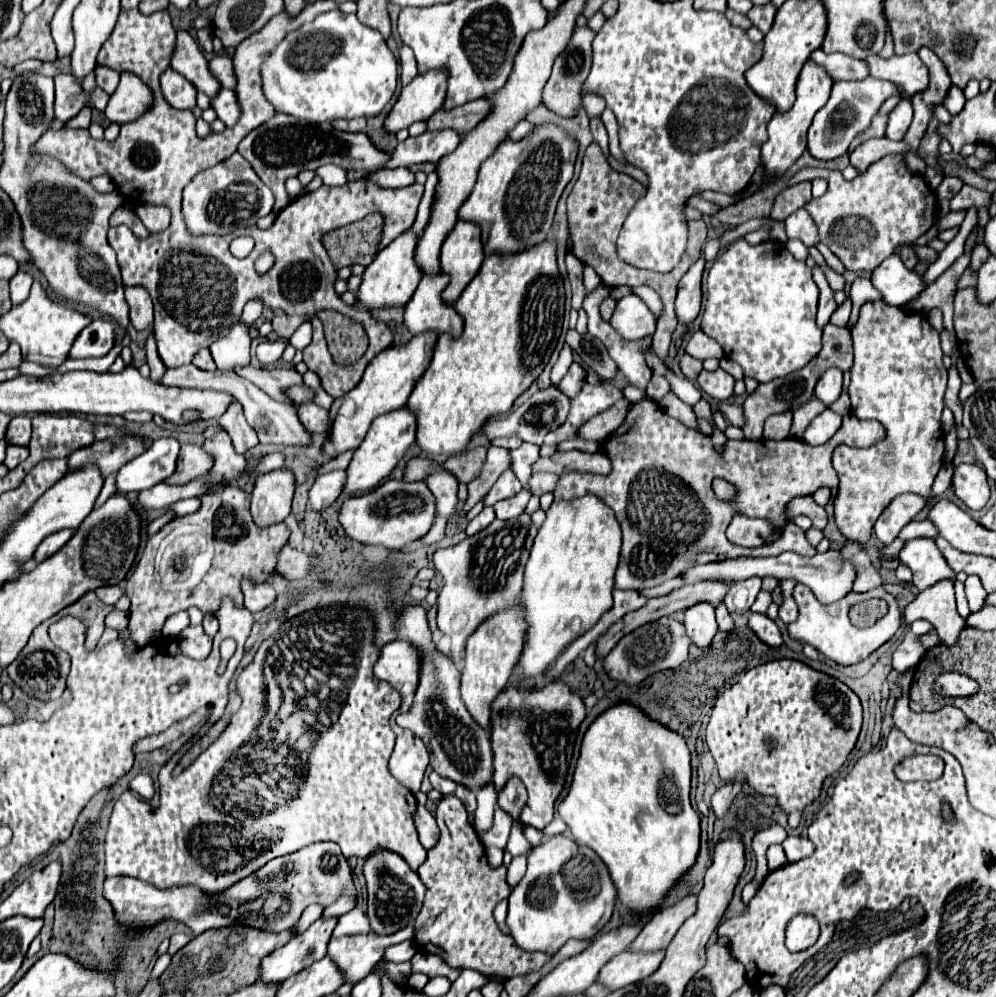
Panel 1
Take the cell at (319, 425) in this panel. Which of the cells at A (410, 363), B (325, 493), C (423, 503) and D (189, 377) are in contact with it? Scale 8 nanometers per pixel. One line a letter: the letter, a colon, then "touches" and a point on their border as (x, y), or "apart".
A: touches (328, 421)
B: apart
C: apart
D: touches (300, 421)

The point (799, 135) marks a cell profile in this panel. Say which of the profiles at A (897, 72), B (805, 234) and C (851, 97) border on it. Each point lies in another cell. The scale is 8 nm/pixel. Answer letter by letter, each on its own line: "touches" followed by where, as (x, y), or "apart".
A: apart
B: apart
C: touches (814, 116)

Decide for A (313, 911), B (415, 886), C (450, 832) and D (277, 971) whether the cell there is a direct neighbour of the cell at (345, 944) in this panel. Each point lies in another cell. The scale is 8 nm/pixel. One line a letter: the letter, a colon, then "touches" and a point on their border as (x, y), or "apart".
A: apart
B: touches (391, 933)
C: touches (413, 932)
D: touches (327, 945)

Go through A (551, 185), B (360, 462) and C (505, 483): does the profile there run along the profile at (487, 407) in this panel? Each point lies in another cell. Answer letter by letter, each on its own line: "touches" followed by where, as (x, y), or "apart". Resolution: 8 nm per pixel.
A: touches (517, 252)
B: touches (414, 421)
C: apart

